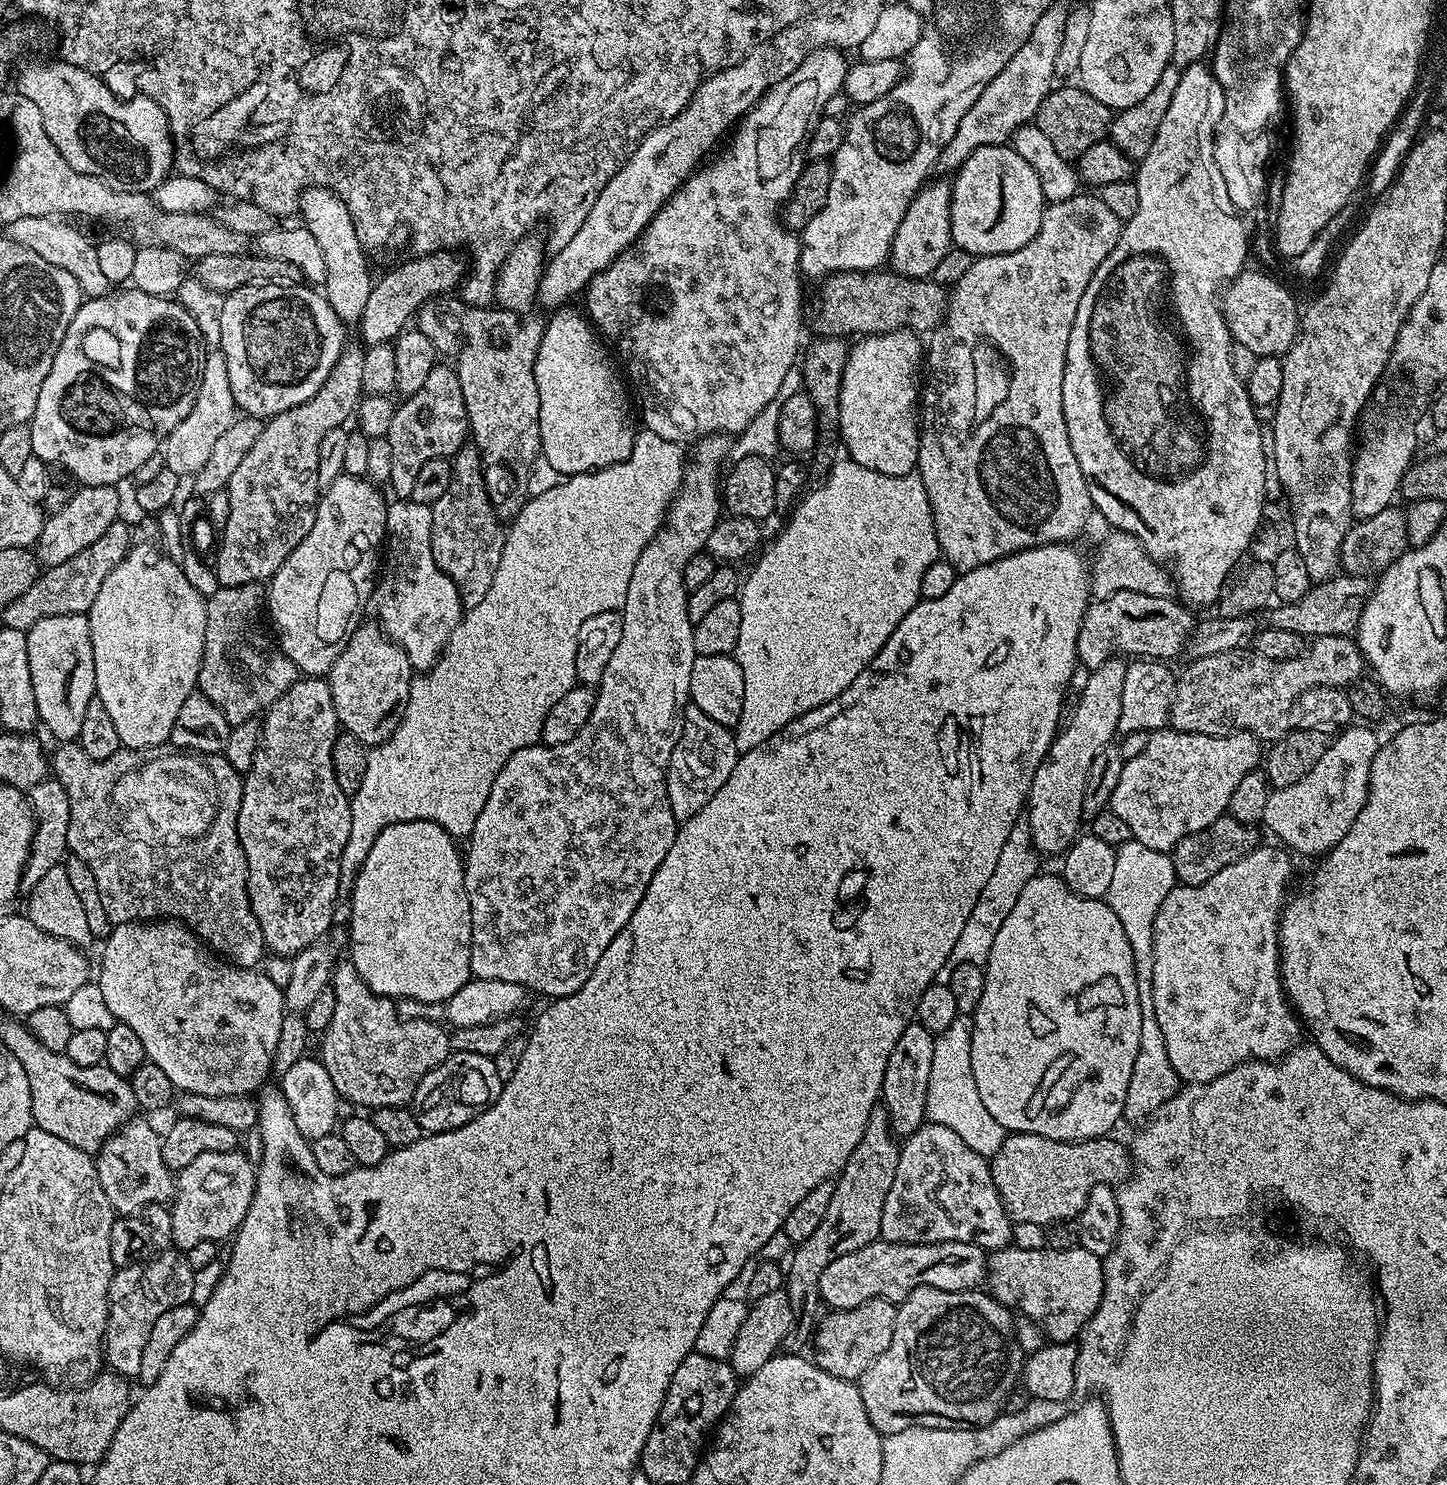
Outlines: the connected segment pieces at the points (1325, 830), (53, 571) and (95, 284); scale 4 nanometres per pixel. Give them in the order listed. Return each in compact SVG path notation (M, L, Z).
M1359 725L1343 729L1301 782L1269 791L1261 825L1278 836L1287 849L1306 856L1322 856L1342 840L1361 812L1368 797L1370 766L1380 738L1368 729L1371 727Z
M118 518L106 526L106 534L90 542L86 550L78 550L78 554L74 554L74 558L66 558L66 562L45 567L37 575L30 590L26 590L22 598L14 598L14 602L2 610L3 627L27 633L42 618L87 614L94 606L94 598L98 598L98 590L102 590L102 582L106 582L106 574L122 563L133 547L132 527L131 523L123 524L123 519Z
M27 216L17 218L6 225L6 235L20 246L26 246L26 250L34 250L46 262L54 262L54 266L62 266L62 270L70 270L78 282L81 293L85 297L103 296L109 291L108 279L102 274L96 253L96 244L88 241L78 229L60 218L52 216Z

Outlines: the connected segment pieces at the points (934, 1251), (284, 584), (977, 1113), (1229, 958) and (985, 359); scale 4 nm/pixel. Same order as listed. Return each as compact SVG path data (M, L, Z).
M875 1239L853 1253L845 1254L826 1266L820 1280L820 1299L829 1309L853 1308L871 1300L905 1300L919 1288L951 1292L976 1290L985 1283L988 1261L985 1249L976 1243L890 1244Z
M345 474L323 489L316 506L314 526L310 526L310 534L302 538L302 542L286 558L286 562L282 562L282 566L267 585L266 612L267 615L272 615L278 646L285 656L294 661L305 677L320 678L332 669L357 623L356 615L359 614L360 607L363 604L365 607L374 587L372 579L378 572L378 557L381 555L388 527L388 504L380 492L383 491L372 480Z
M960 1018L955 1019L952 1025L936 1036L934 1063L930 1066L930 1082L926 1086L924 1110L931 1123L941 1124L950 1130L954 1130L954 1134L958 1134L958 1138L962 1138L962 1142L966 1142L966 1146L970 1146L970 1150L974 1150L980 1156L990 1158L1002 1146L1006 1130L996 1121L994 1114L990 1114L990 1110L986 1110L986 1106L982 1106L982 1098L978 1098L978 1086L974 1086L974 1070L970 1066L972 1033L969 1025L965 1021L963 1024L962 1020Z
M1257 846L1250 854L1238 858L1226 870L1218 870L1214 878L1202 882L1202 886L1190 886L1185 888L1177 886L1166 894L1166 900L1162 906L1158 906L1158 914L1154 918L1154 934L1152 945L1154 946L1153 962L1153 1013L1156 1022L1161 1028L1162 1037L1165 1039L1166 1054L1169 1055L1170 1064L1176 1071L1181 1081L1189 1084L1205 1084L1211 1080L1218 1080L1229 1075L1231 1068L1239 1066L1243 1060L1272 1060L1291 1052L1297 1047L1301 1039L1302 1024L1294 1015L1285 995L1284 985L1280 983L1280 942L1278 939L1278 925L1280 922L1280 909L1286 900L1284 887L1292 876L1292 864L1288 861L1289 853L1276 848L1264 848Z
M1075 194L1069 197L1068 200L1049 203L1044 209L1044 217L1038 226L1038 234L1034 234L1034 238L1030 238L1030 242L1026 242L1026 246L1022 246L1013 252L1003 252L1002 254L994 254L993 256L977 256L971 262L972 265L961 274L956 280L956 285L951 285L950 295L948 297L948 313L944 316L944 321L937 326L936 331L931 333L932 349L927 349L926 352L926 368L932 371L932 377L928 380L928 393L923 393L922 396L922 423L920 424L920 445L918 446L918 458L916 459L915 471L918 473L920 481L924 484L924 489L928 495L928 501L932 507L932 521L934 522L934 530L936 537L940 543L940 550L943 559L949 560L957 569L957 573L963 574L981 568L987 564L995 564L996 561L1013 556L1016 552L1025 552L1028 548L1041 548L1044 544L1063 544L1072 542L1072 539L1083 530L1088 524L1088 515L1093 515L1094 509L1092 499L1090 498L1089 479L1082 474L1082 470L1078 466L1078 458L1074 458L1074 450L1070 446L1070 438L1066 430L1066 418L1062 410L1062 378L1064 377L1064 367L1066 366L1066 358L1068 357L1068 343L1070 342L1070 330L1074 326L1074 318L1078 314L1078 302L1082 302L1082 294L1086 294L1086 286L1090 282L1090 278L1094 278L1094 274L1098 270L1098 266L1102 266L1104 259L1116 249L1116 243L1122 231L1122 221L1106 207L1106 202L1102 202L1099 195L1088 194L1092 196L1082 196Z

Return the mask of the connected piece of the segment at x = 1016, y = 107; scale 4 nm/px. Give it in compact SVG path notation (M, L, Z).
M1056 2L1045 10L1038 22L1034 22L1028 41L1020 47L1018 54L1014 54L1014 58L1010 58L1010 62L1006 62L1004 69L988 83L986 90L978 94L974 106L970 106L962 122L958 122L954 144L964 144L974 150L995 144L1007 145L1018 129L1035 121L1038 106L1042 106L1054 87L1054 60L1062 44L1063 26L1069 11L1069 5Z

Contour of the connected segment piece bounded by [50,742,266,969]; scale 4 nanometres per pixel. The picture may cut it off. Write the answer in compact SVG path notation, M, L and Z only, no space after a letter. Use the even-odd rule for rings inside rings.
M60 742L55 747L56 756L54 752L50 768L70 798L68 852L90 866L102 898L102 910L113 925L156 922L161 918L168 922L182 922L213 953L221 952L216 954L225 961L237 968L255 969L259 965L256 963L266 956L262 930L248 902L247 876L232 876L232 868L240 868L244 853L235 853L231 848L219 851L216 864L224 868L224 876L196 876L192 868L204 868L204 864L184 864L184 844L180 844L179 832L170 830L164 834L166 838L160 838L168 840L168 844L158 844L158 838L112 838L112 832L120 835L120 828L112 828L106 819L104 805L107 804L109 788L132 766L134 772L148 768L148 748L121 747L105 760L91 760L79 742Z

